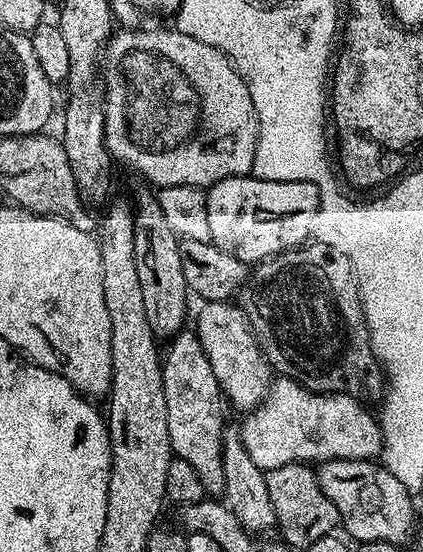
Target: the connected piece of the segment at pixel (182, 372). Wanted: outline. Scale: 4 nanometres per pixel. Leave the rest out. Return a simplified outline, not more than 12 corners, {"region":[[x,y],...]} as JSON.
{"region":[[193,330],[162,355],[171,452],[224,489],[224,396]]}

